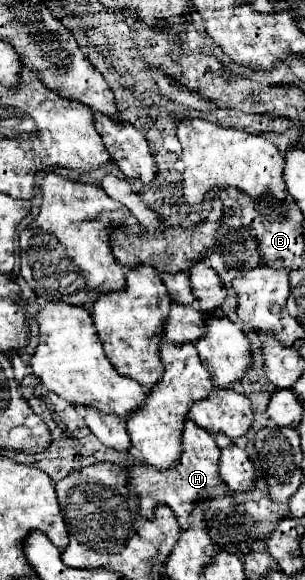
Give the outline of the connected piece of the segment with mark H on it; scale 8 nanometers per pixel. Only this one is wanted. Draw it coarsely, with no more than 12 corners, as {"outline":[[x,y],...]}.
{"outline":[[185,422],[171,470],[129,468],[145,518],[169,506],[181,528],[201,500],[231,496],[215,436]]}

